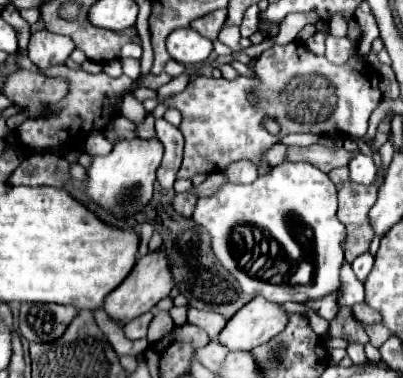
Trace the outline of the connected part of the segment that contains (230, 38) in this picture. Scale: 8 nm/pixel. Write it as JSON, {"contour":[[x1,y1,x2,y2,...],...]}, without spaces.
{"contour":[[223,27,219,33,219,41,225,43,227,47,231,47,233,53,243,53,243,47,239,45,239,27]]}

